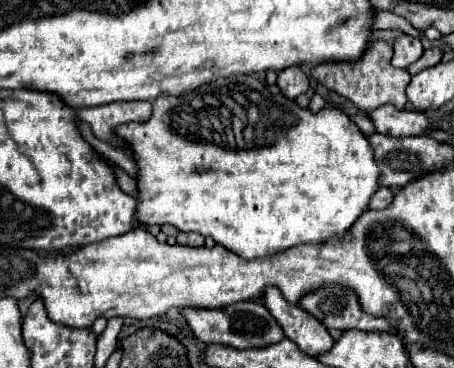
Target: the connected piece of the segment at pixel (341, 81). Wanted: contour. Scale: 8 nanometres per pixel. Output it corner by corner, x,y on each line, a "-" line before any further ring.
384,41
370,43
368,51
362,59
354,63
322,63
312,67
312,77
322,83
326,89
336,91
338,95
350,99
362,113
370,113
382,105
394,105
396,109
404,109
406,105
406,85
410,83
410,73
406,69
394,69
390,65
392,47

